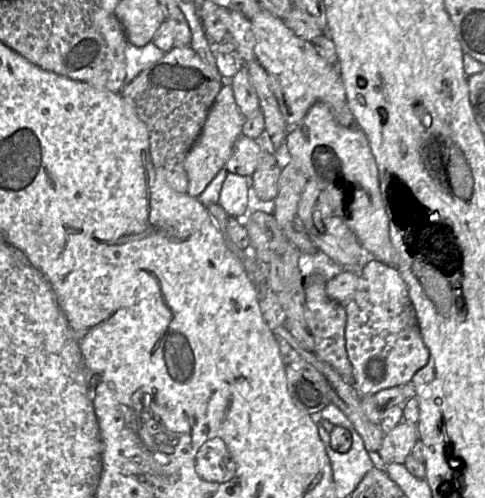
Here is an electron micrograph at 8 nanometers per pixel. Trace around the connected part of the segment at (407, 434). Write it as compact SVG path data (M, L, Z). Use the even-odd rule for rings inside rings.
M402 421L384 435L379 455L387 466L393 463L403 464L418 440L417 424Z

